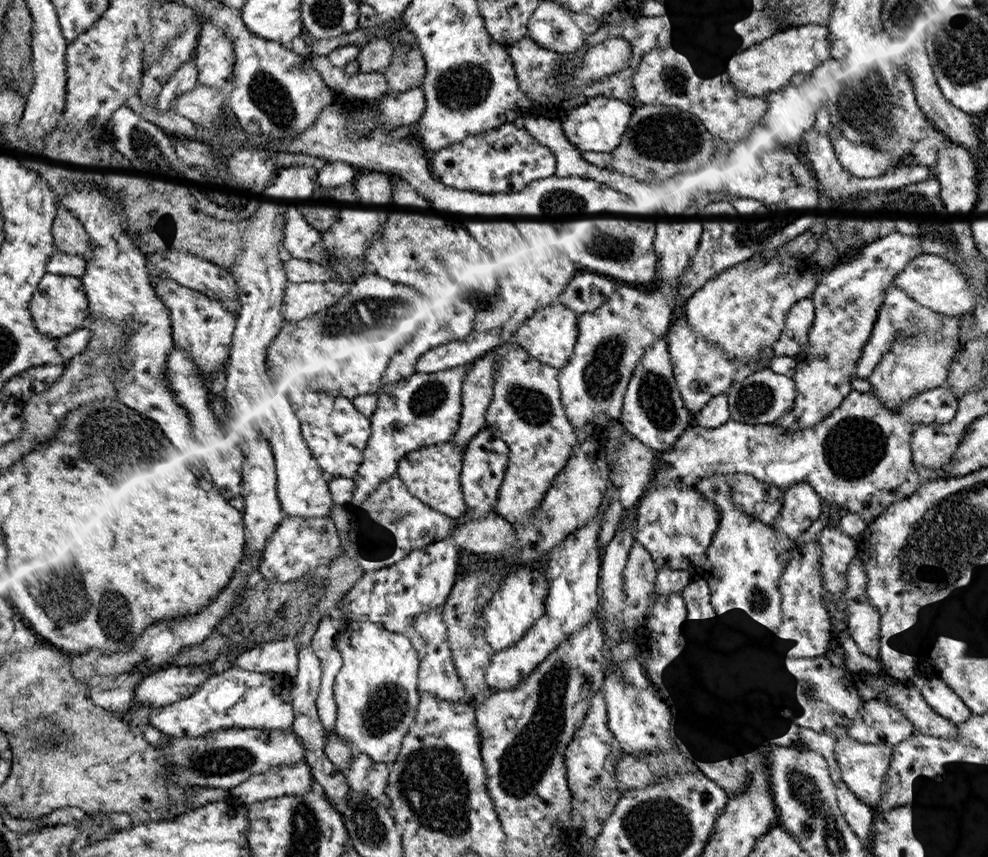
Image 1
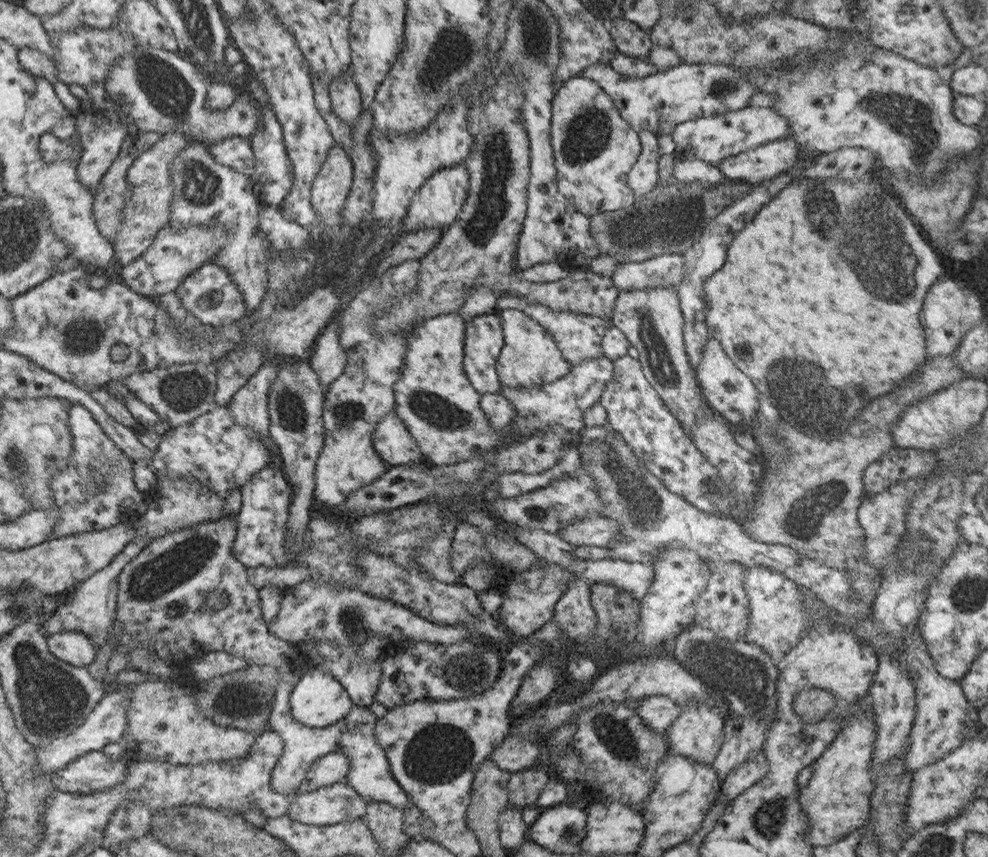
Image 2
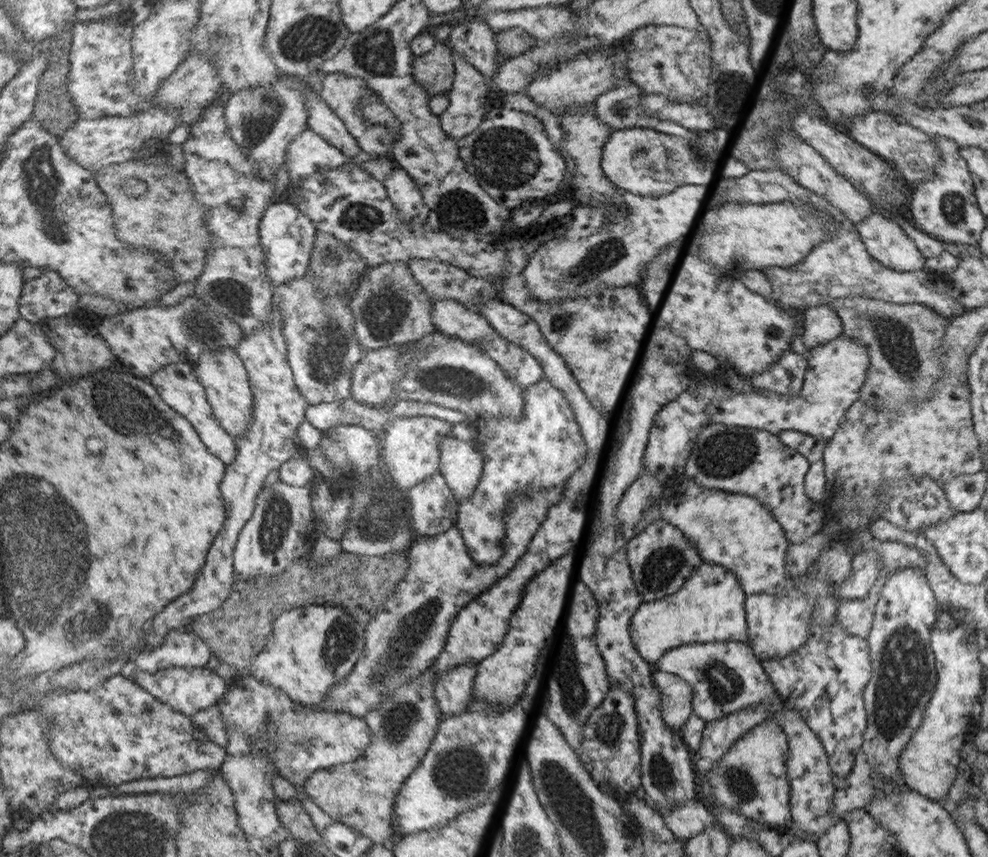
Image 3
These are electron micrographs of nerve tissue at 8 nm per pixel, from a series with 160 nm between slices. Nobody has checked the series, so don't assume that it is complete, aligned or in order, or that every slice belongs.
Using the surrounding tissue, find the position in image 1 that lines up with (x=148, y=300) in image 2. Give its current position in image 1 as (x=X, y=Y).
(x=789, y=492)

